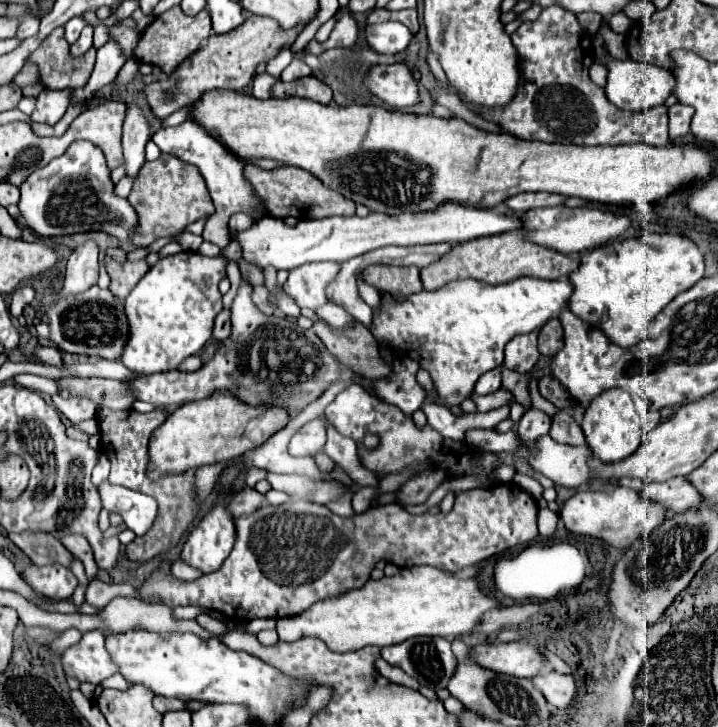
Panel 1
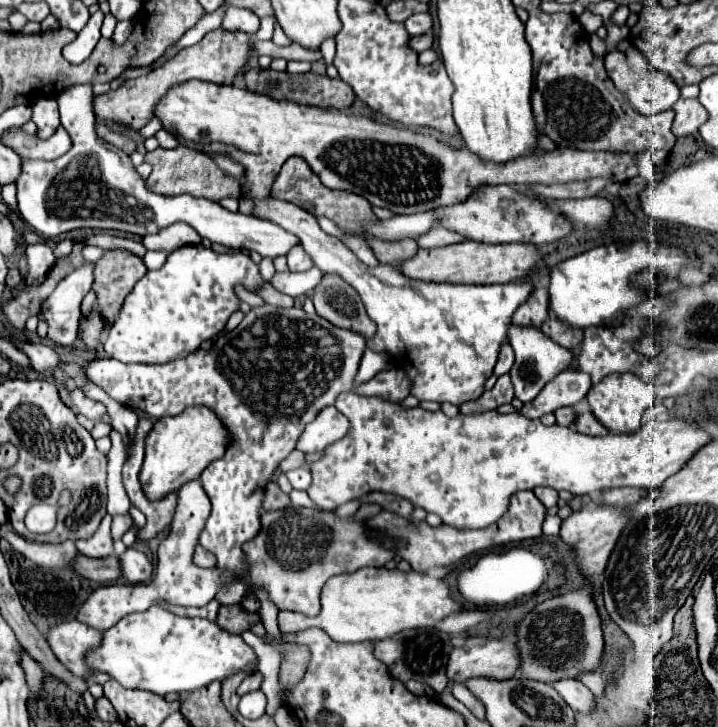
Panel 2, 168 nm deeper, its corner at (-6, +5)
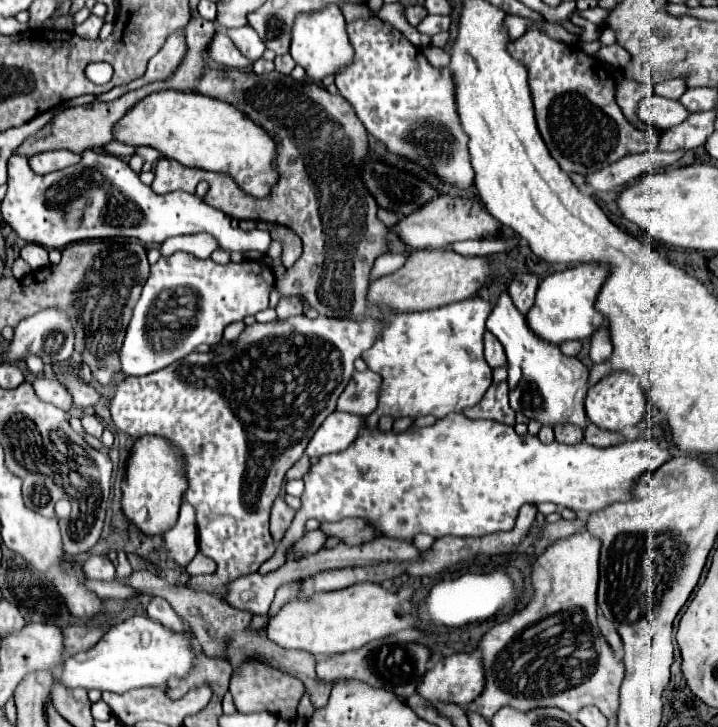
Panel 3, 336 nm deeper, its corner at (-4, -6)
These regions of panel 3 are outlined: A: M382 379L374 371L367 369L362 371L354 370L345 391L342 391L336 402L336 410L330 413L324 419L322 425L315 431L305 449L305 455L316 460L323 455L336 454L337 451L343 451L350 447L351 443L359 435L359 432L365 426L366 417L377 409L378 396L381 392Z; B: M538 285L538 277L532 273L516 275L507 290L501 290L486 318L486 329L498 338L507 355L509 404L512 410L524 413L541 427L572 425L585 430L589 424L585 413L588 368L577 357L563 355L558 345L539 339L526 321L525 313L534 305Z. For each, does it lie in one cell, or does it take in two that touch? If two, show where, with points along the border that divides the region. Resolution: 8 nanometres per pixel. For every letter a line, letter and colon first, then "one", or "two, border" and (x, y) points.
A: two, border (337, 411), (347, 411), (359, 414), (365, 418)
B: two, border (507, 290), (513, 304), (524, 314)

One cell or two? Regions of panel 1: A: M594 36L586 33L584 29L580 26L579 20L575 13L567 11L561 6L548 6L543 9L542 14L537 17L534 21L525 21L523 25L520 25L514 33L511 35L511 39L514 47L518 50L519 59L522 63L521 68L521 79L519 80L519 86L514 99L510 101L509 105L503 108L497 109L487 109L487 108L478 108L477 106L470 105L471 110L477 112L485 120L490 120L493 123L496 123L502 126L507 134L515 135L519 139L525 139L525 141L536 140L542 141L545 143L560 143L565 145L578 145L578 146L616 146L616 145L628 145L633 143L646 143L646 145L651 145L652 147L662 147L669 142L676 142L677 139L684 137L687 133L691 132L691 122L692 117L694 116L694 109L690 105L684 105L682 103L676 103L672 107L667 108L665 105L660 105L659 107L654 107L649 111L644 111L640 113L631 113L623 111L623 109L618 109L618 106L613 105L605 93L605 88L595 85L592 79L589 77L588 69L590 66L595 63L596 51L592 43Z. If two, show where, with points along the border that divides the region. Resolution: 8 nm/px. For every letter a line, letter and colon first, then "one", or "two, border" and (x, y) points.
A: two, border (667, 108), (668, 136), (672, 140)

